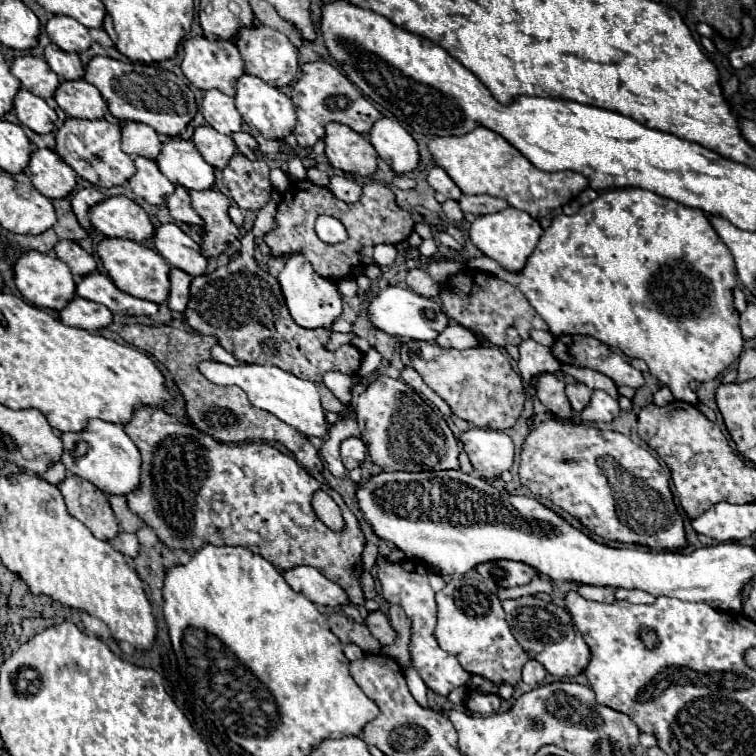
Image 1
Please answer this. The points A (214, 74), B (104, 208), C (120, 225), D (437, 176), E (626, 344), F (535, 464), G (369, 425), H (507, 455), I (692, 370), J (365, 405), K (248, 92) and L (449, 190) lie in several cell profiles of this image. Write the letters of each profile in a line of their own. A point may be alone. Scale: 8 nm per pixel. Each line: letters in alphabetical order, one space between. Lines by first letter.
A
B C
D L
E I
F
G J
H
K

